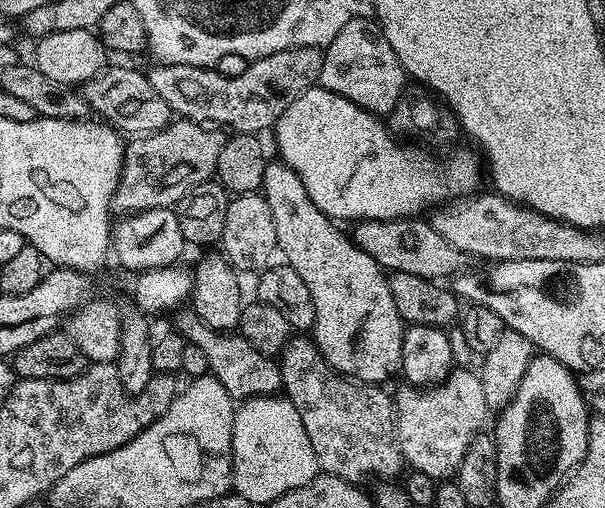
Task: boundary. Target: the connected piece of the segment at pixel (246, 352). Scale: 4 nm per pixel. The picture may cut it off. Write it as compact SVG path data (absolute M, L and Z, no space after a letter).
M191 309L178 310L176 315L177 334L182 335L186 343L194 343L199 345L199 349L203 349L209 374L217 378L219 385L227 389L232 399L244 401L257 395L276 395L282 390L281 369L276 358L259 353L259 349L255 349L255 345L248 343L239 333L216 331L203 325L203 321L199 321L199 317Z

